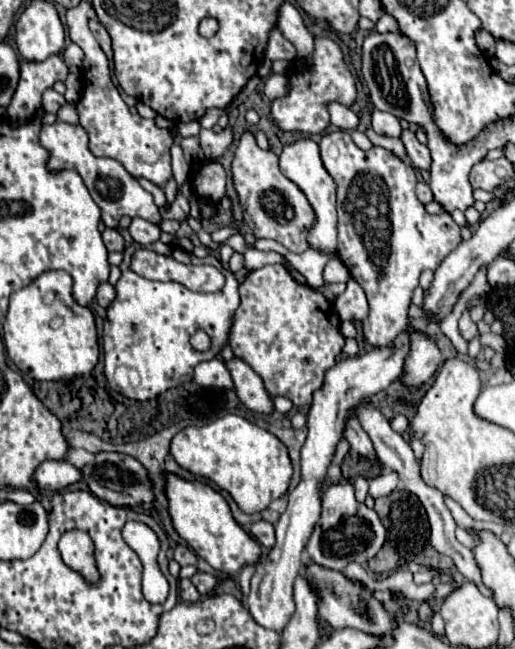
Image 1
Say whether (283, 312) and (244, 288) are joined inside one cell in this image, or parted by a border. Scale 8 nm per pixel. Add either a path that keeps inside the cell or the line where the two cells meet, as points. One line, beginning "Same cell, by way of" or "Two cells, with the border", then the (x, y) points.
Same cell, by way of (263, 297)

